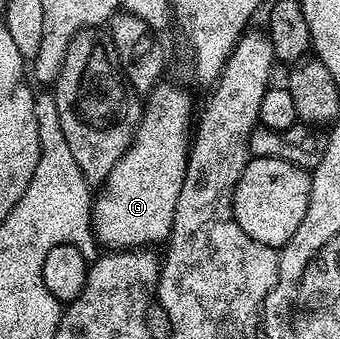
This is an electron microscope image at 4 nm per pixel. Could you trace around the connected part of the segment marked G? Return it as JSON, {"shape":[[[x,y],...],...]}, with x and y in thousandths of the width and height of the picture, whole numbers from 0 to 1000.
{"shape":[[[468,245],[426,286],[429,322],[415,322],[394,378],[394,407],[376,442],[329,490],[329,513],[274,569],[265,619],[265,667],[276,678],[276,705],[291,723],[315,720],[324,737],[426,735],[462,726],[497,699],[512,664],[518,596],[529,584],[529,549],[541,549],[547,522],[547,469],[559,463],[565,422],[565,342],[559,354],[559,295],[535,260],[512,248]]]}

